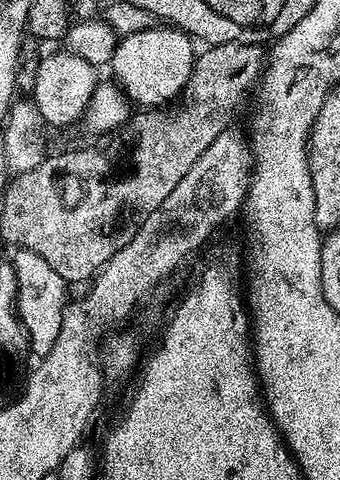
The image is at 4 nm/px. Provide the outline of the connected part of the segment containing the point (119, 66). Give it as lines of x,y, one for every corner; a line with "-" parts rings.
154,26
143,29
139,33
131,36
123,36
115,45
115,53
111,59
110,71
115,71
114,79
120,88
127,94
128,101
143,106
163,106
166,100
171,100
182,93
183,87
187,84
187,79
191,76
191,67
195,65
197,48
193,43
192,37
188,36
182,29
174,26

